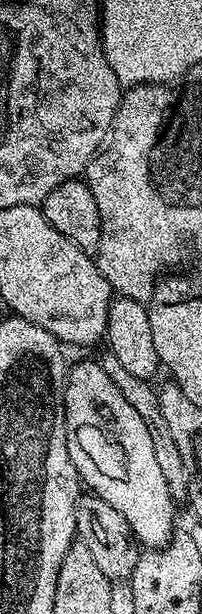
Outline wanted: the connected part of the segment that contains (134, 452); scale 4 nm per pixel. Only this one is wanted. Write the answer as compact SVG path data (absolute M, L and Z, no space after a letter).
M96 359L81 360L65 373L65 429L67 450L82 485L127 518L138 545L146 549L167 545L175 532L175 501L155 459L147 422L119 394L119 386Z

